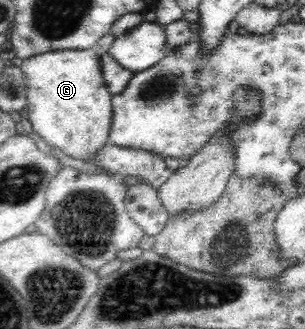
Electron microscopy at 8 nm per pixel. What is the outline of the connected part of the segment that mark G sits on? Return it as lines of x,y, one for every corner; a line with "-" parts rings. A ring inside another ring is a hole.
96,48
48,51
47,54
27,58
20,67
26,82
26,108
33,131
45,140
51,150
59,150
69,158
89,163
104,147
111,144
113,96
102,77
98,56
99,51

